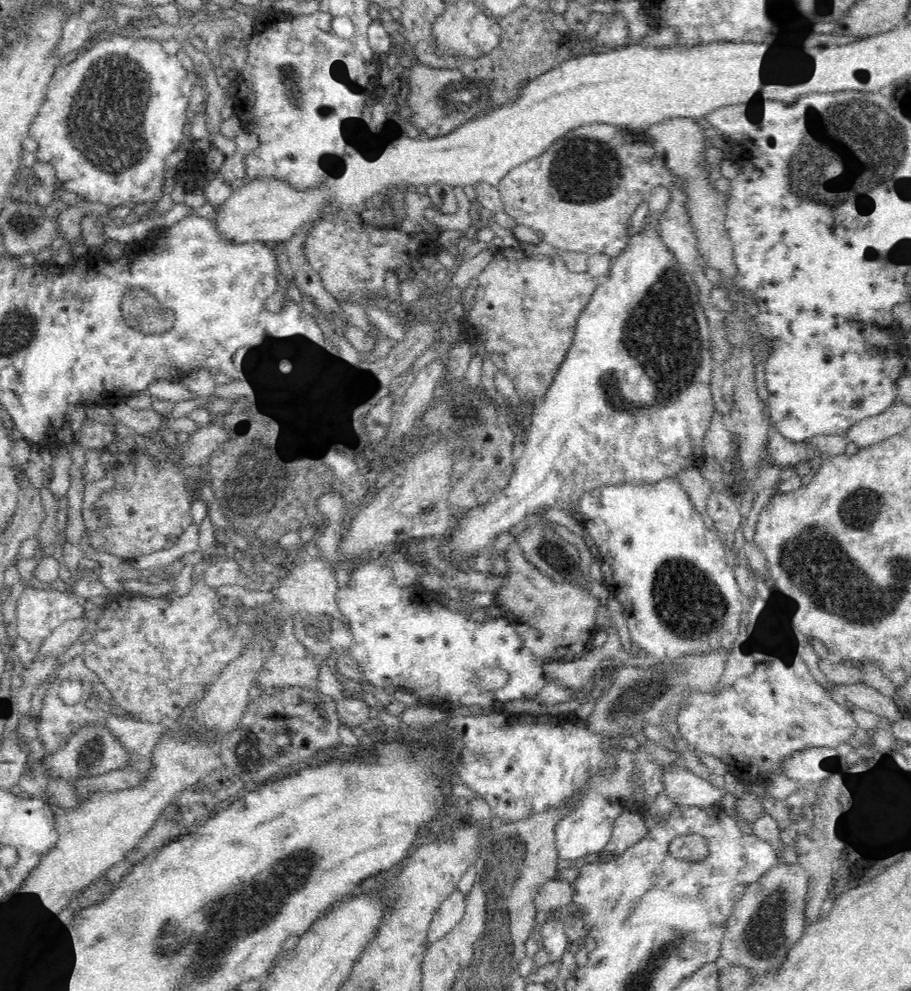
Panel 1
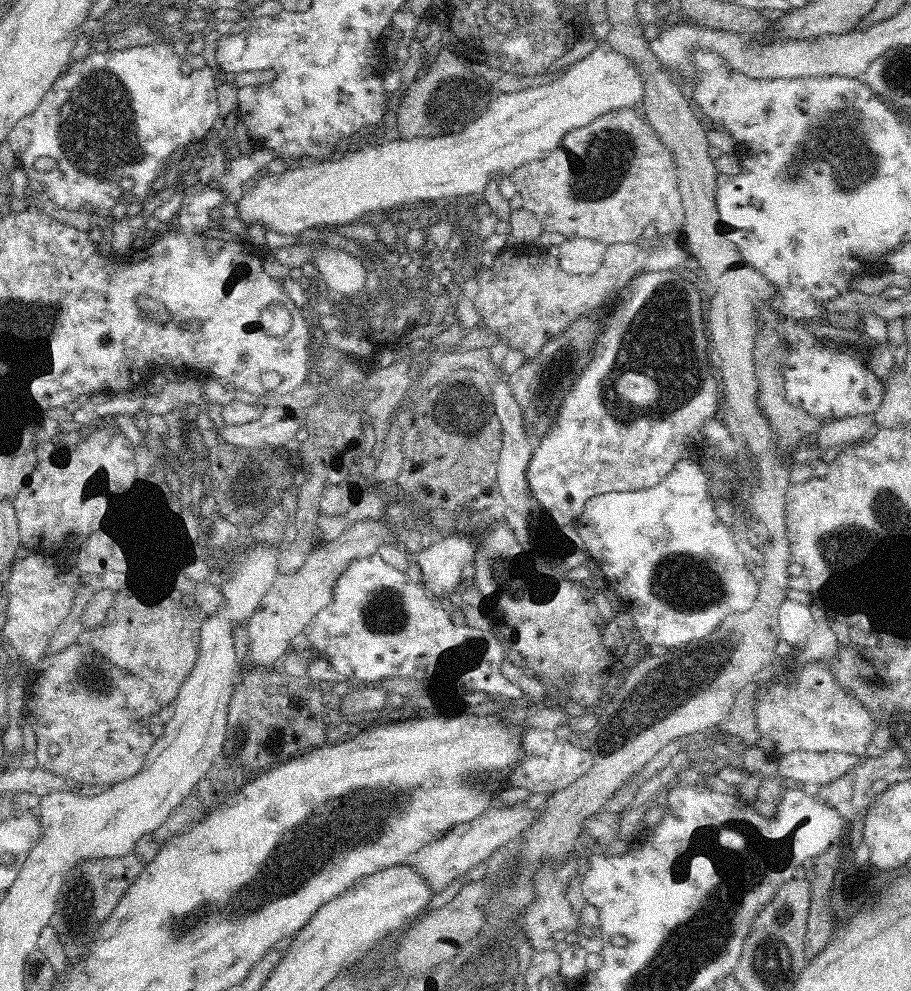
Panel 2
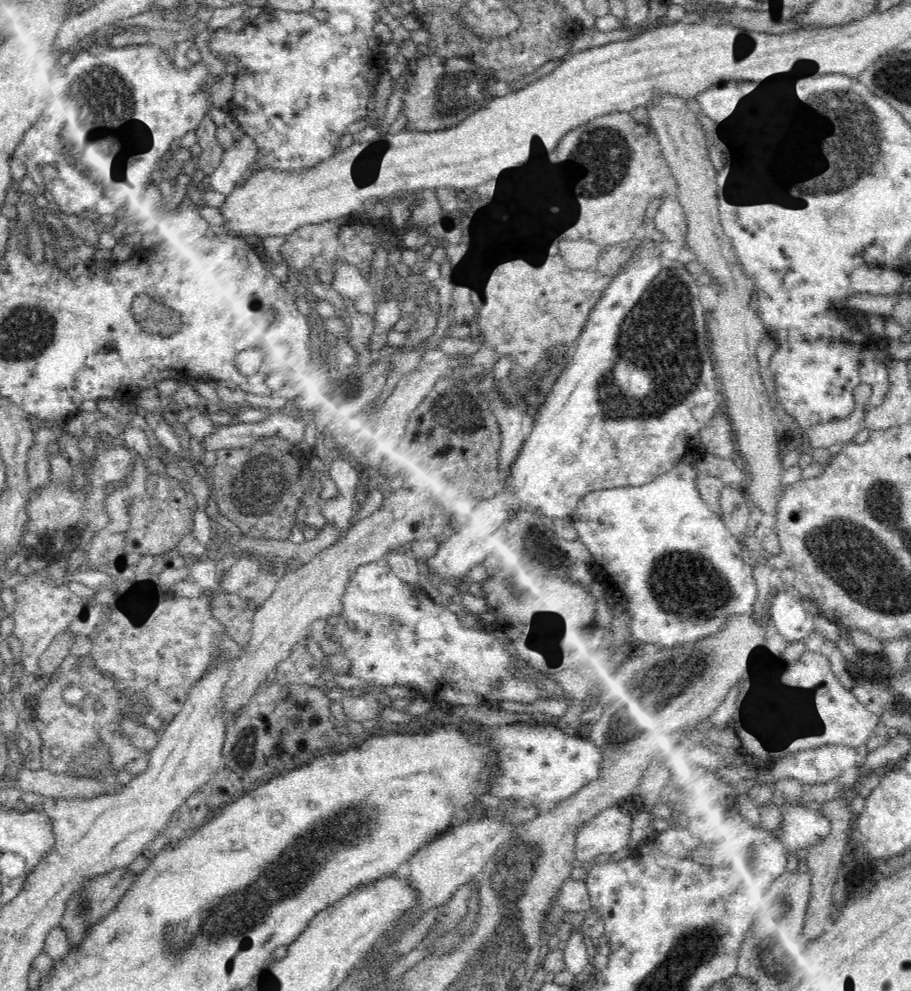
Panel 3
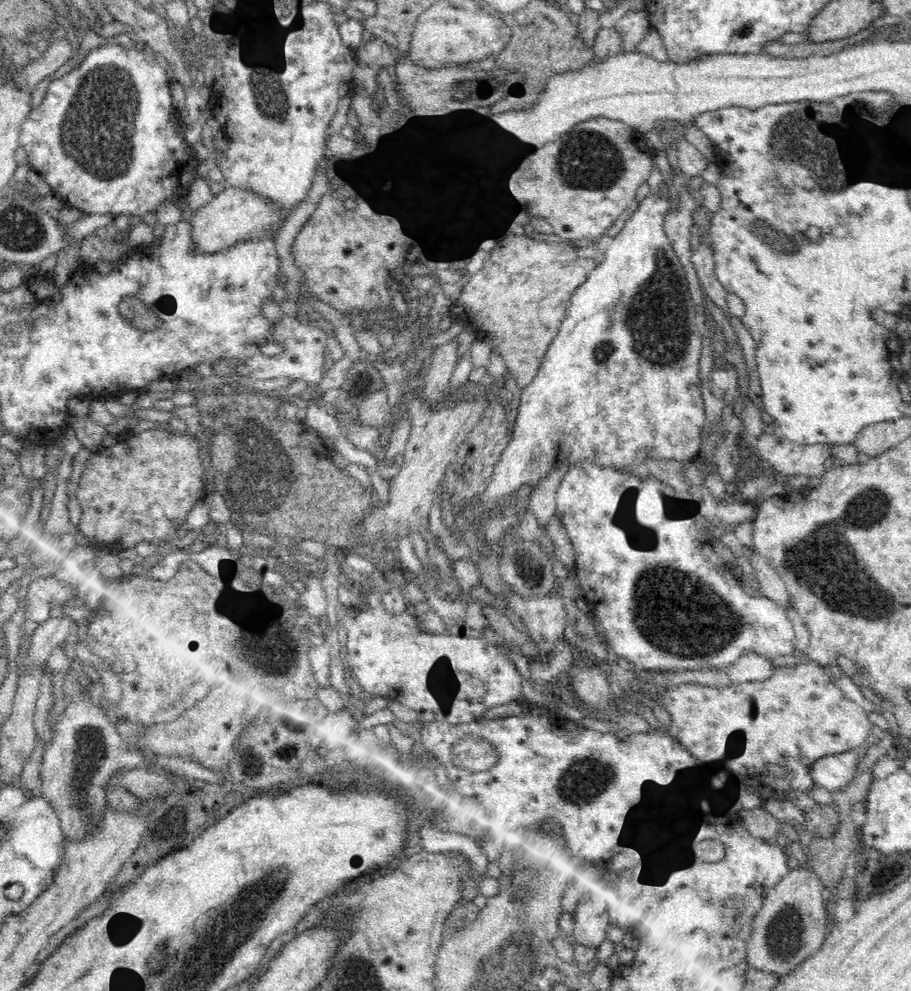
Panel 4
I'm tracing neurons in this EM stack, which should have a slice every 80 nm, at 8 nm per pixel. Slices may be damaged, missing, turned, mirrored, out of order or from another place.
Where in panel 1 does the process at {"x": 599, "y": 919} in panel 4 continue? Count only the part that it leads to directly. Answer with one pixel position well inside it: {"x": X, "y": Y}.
{"x": 556, "y": 941}

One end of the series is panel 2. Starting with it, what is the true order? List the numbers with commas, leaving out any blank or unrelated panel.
2, 3, 1, 4

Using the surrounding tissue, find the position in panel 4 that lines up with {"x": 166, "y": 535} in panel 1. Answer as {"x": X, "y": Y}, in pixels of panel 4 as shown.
{"x": 161, "y": 522}

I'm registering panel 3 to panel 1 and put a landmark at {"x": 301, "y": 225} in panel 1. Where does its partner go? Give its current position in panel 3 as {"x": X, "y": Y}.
{"x": 294, "y": 223}

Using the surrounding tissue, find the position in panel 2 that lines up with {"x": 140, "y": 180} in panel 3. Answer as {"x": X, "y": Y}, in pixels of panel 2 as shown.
{"x": 146, "y": 182}

